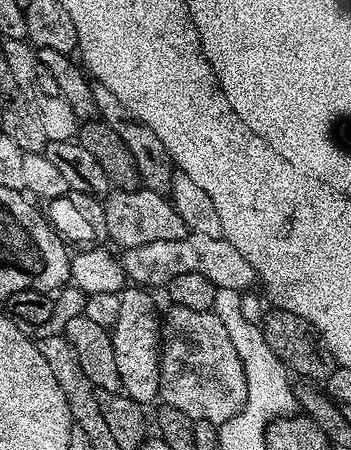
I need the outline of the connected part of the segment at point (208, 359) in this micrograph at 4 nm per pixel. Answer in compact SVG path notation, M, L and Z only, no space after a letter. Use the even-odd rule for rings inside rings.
M171 304L162 317L162 355L160 371L159 398L165 405L184 411L184 415L193 417L195 421L211 421L220 426L232 415L242 410L246 397L245 369L241 359L236 355L236 347L232 347L232 339L228 339L228 331L224 331L224 323L212 311L197 313L181 309Z

